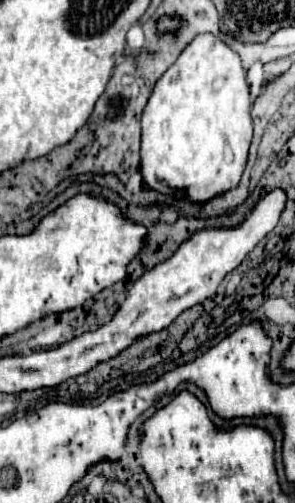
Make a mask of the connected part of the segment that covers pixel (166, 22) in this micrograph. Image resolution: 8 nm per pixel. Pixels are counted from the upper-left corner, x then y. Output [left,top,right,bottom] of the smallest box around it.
[157,16,181,32]

